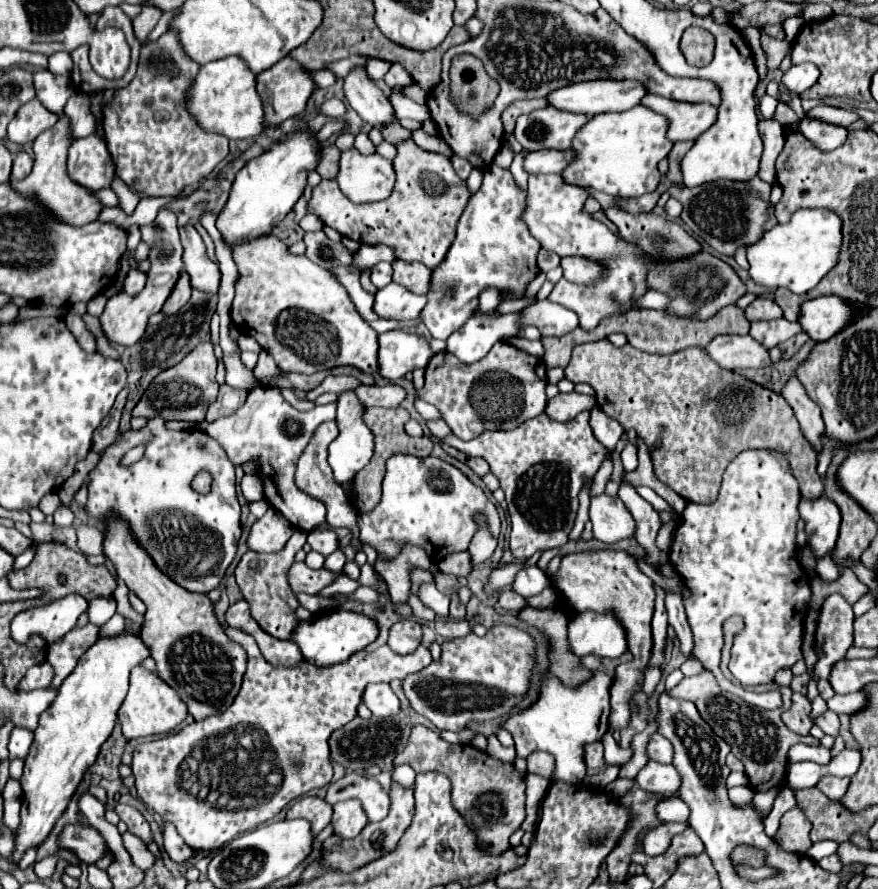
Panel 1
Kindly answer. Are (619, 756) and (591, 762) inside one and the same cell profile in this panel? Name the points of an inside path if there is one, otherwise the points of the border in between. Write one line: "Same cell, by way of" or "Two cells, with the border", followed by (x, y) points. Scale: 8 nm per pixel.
Two cells, with the border (601, 741), (603, 743), (604, 758), (607, 764)

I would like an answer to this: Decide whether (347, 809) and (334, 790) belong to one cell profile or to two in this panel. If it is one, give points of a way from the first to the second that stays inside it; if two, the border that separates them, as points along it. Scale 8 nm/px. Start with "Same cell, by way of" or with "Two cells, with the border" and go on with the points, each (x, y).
Two cells, with the border (333, 805), (336, 805), (338, 802), (341, 802), (342, 800), (358, 799), (369, 821)

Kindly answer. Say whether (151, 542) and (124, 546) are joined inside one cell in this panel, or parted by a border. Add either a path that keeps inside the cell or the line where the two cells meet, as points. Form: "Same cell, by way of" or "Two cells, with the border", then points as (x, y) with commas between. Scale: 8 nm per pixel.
Two cells, with the border (104, 533), (106, 529), (105, 523), (111, 517), (126, 523), (131, 537), (147, 552), (147, 555), (150, 555), (158, 570), (169, 578)

